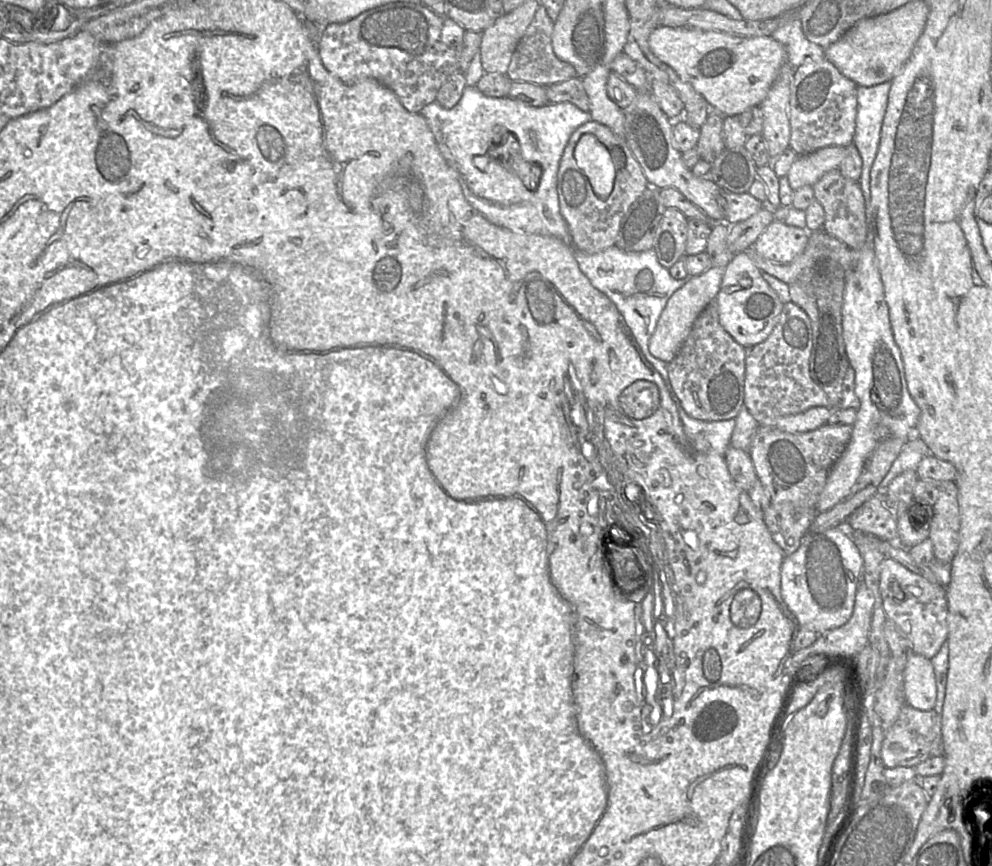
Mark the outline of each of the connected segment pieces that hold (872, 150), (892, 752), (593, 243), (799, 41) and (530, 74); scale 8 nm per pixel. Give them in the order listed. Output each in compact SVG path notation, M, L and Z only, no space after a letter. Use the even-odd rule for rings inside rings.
M891 82L872 87L857 87L857 115L853 143L862 158L859 184L866 196L866 218L868 218L869 229L871 221L870 172L879 148L890 88Z
M905 704L884 737L881 758L885 768L915 767L929 758L942 756L943 752L941 715L934 709L922 711Z
M595 121L579 126L571 134L563 151L557 178L560 212L567 223L574 251L595 254L615 245L622 219L648 186L649 183L625 136L617 135L607 126ZM585 134L595 136L607 148L613 161L616 175L613 190L607 198L600 198L595 194L588 176L576 162L575 148Z
M796 11L778 17L788 19L771 36L785 48L787 61L798 68L807 59L822 61L825 57L825 50L805 37L801 21L795 13Z
M539 4L532 22L512 54L506 73L512 82L523 81L547 87L576 77L574 66L561 61L553 51L553 26L554 22L545 7Z

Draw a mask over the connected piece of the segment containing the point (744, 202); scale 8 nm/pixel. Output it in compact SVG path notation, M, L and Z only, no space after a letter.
M722 188L720 190L721 197L719 201L720 205L723 205L725 223L728 225L747 220L764 206L762 202L747 192L737 194Z

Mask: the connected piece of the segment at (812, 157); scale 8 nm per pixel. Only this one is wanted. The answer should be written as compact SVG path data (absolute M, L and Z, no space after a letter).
M829 146L798 156L787 174L791 189L795 191L803 186L813 186L825 173L839 169L845 149L841 146Z

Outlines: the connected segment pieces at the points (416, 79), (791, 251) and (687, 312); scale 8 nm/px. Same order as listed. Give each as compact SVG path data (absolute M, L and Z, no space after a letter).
M392 2L384 4L367 11L343 23L331 23L322 29L320 41L318 43L318 52L323 66L336 78L346 84L354 84L358 81L371 78L378 81L383 86L392 90L398 97L403 107L410 113L419 113L422 108L436 100L436 95L442 84L447 78L458 71L458 61L462 50L464 28L454 20L439 15L429 7L420 2Z
M773 220L757 238L752 249L762 258L775 263L789 264L802 253L808 240L807 229Z
M710 266L701 274L689 277L688 281L671 295L649 340L649 352L655 358L667 363L674 359L689 335L696 318L715 299L720 289L723 272L723 268Z

